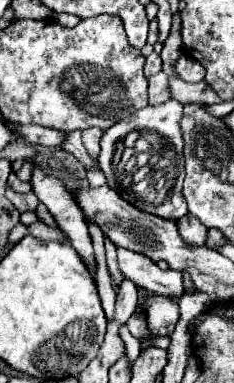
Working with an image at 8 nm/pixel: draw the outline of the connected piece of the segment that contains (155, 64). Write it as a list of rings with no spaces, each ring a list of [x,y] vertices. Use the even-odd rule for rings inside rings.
[[[151,53],[145,61],[145,77],[153,75],[153,73],[159,73],[161,71],[161,57],[157,53]]]

